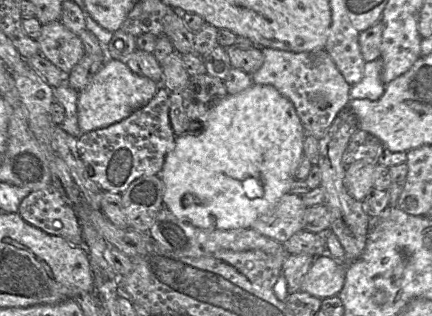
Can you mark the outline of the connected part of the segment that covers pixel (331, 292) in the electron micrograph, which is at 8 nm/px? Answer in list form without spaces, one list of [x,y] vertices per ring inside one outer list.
[[[330,255],[316,257],[302,279],[300,291],[307,292],[321,300],[337,296],[344,285],[346,266]]]

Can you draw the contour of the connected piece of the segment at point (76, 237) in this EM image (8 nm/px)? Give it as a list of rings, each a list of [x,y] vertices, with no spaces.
[[[52,184],[31,191],[20,203],[18,214],[47,234],[60,236],[74,246],[83,246],[77,214]]]

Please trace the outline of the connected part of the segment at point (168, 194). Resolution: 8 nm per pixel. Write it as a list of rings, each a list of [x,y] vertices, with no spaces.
[[[252,84],[238,94],[226,95],[215,103],[199,121],[205,122],[205,130],[198,135],[176,137],[174,149],[165,157],[162,170],[158,174],[165,186],[163,197],[164,206],[168,208],[178,220],[197,228],[221,230],[250,228],[260,216],[272,210],[283,195],[289,193],[292,183],[297,180],[296,172],[304,156],[303,140],[306,133],[296,109],[293,103],[281,95],[275,87],[271,85]]]

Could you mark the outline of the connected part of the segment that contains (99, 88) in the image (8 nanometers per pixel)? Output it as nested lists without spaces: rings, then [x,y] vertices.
[[[112,58],[107,59],[77,99],[78,125],[82,134],[107,128],[126,119],[134,111],[147,105],[161,84],[133,73],[128,65]]]

